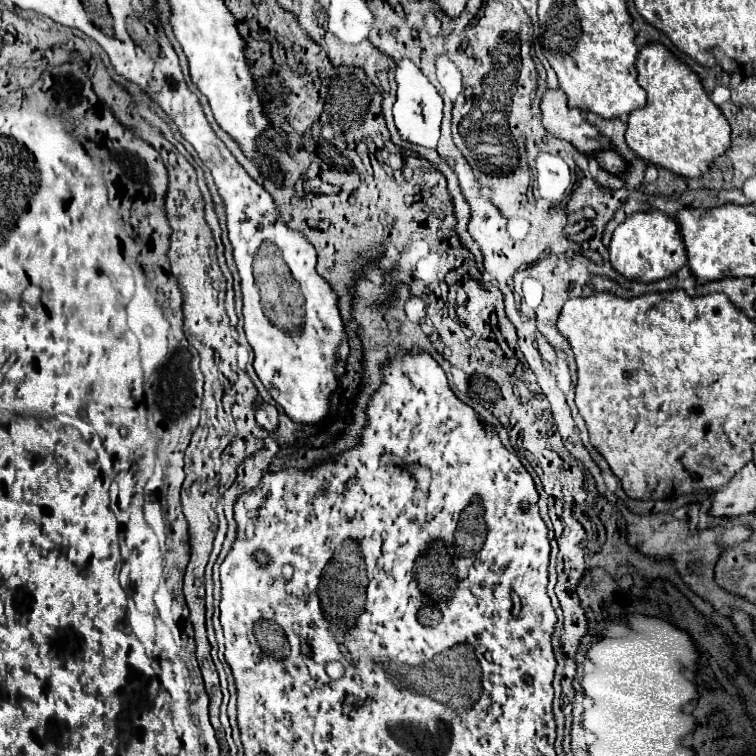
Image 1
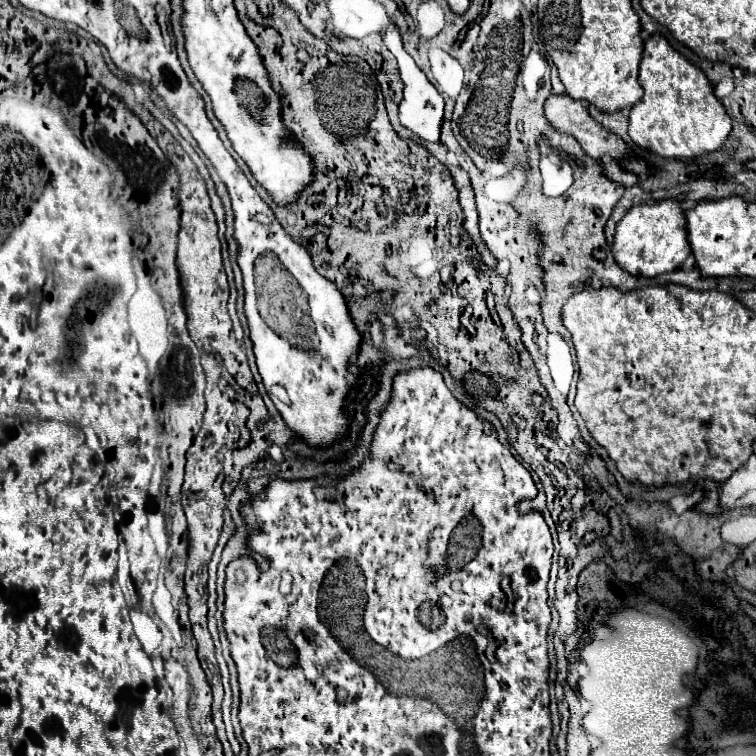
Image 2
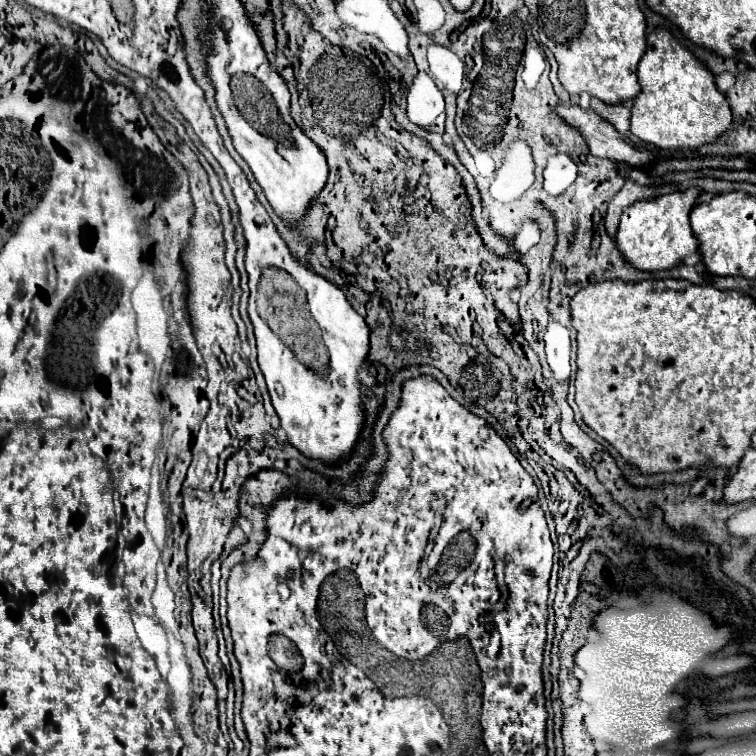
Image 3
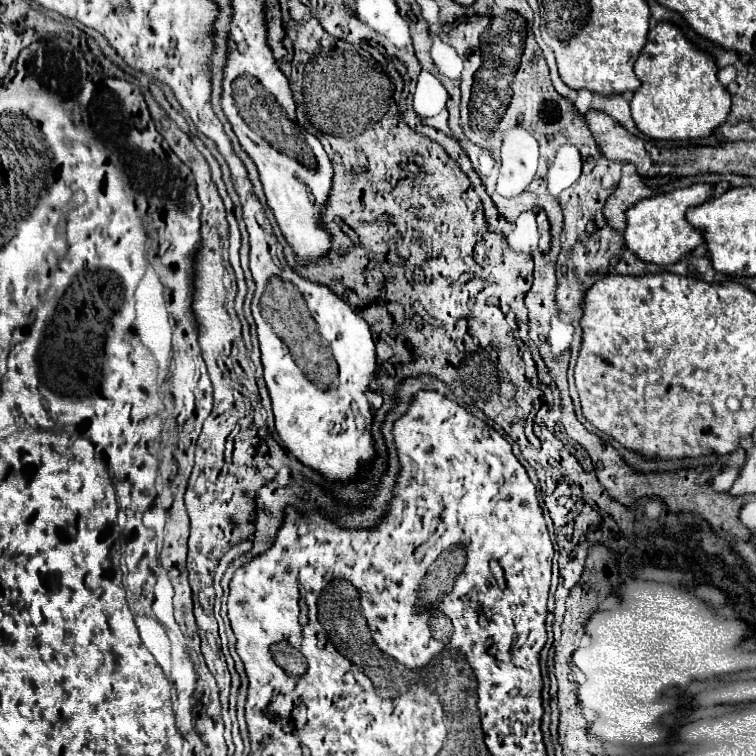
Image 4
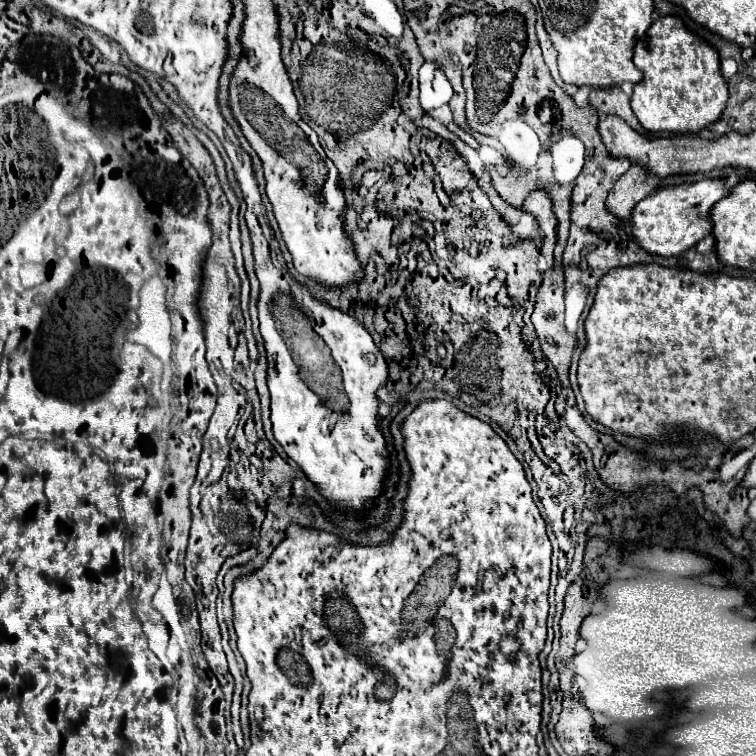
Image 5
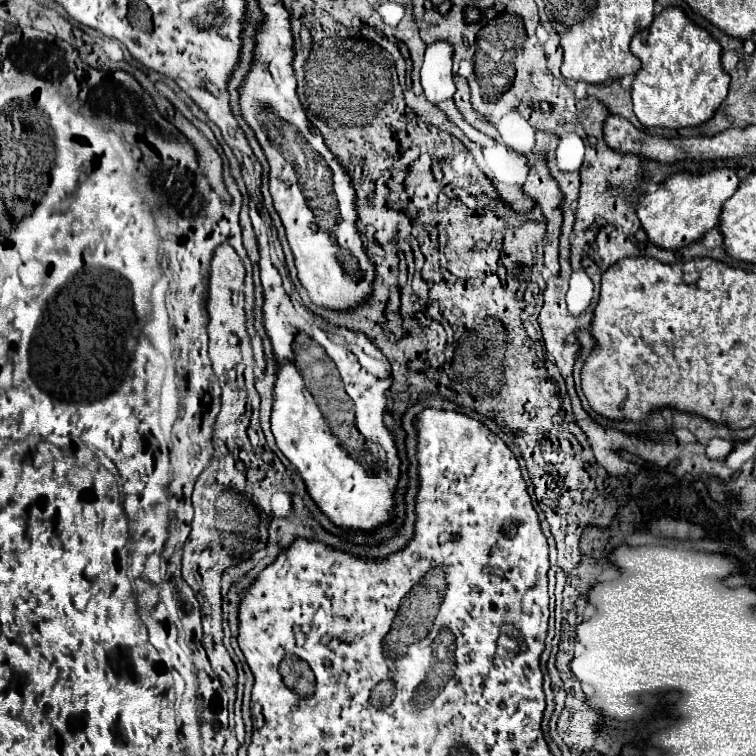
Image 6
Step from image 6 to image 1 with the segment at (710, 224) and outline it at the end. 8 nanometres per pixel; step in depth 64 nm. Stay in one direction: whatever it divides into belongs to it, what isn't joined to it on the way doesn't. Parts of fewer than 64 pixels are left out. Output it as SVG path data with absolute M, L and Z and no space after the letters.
M660 210L632 212L616 230L610 242L610 262L628 280L654 282L676 274L686 262L686 246L676 220Z

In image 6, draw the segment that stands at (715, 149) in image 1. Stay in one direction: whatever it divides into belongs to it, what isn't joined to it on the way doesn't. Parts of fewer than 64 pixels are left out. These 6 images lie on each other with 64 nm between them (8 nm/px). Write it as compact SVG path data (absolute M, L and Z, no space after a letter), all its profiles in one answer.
M664 8L648 28L634 34L630 48L642 64L632 82L634 114L642 126L694 128L708 122L724 102L730 76L720 64L722 48L680 8Z

